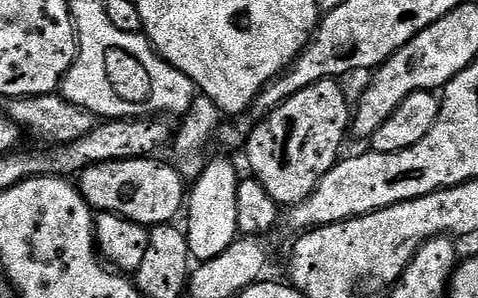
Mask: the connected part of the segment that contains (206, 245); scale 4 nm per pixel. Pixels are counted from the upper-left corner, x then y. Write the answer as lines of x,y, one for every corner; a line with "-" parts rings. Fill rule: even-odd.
213,158
204,171
190,184
185,204
185,230
192,260
204,263
213,257
221,257
229,245
240,238
237,225
237,189
241,172
227,159

